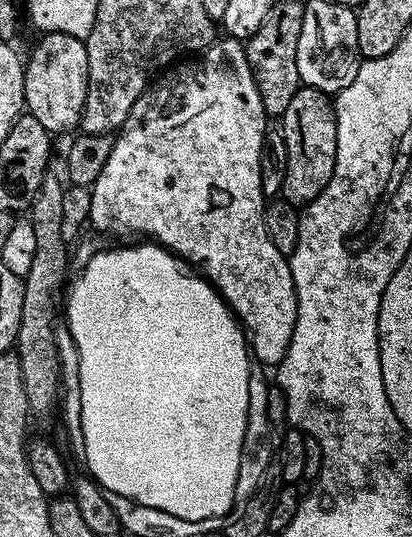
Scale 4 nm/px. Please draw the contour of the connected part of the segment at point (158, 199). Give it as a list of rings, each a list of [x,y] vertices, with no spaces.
[[[219,38],[197,57],[179,62],[173,69],[167,70],[157,82],[147,87],[136,101],[136,105],[132,105],[128,117],[123,121],[114,139],[112,153],[108,153],[108,162],[104,164],[104,169],[100,169],[100,177],[96,177],[93,187],[90,188],[89,226],[103,231],[106,235],[142,235],[138,237],[145,237],[147,240],[165,247],[167,251],[173,251],[179,259],[201,272],[212,284],[214,290],[225,299],[226,306],[234,312],[239,324],[244,328],[251,356],[257,362],[259,359],[263,363],[263,365],[261,364],[263,368],[274,369],[282,362],[284,353],[288,353],[288,345],[292,341],[292,333],[296,329],[298,302],[290,272],[289,258],[282,255],[280,249],[276,249],[276,245],[272,245],[272,237],[268,237],[268,229],[264,225],[266,203],[260,185],[260,153],[268,130],[266,122],[268,122],[268,116],[260,101],[260,93],[256,89],[252,69],[248,65],[245,46],[236,39]]]

